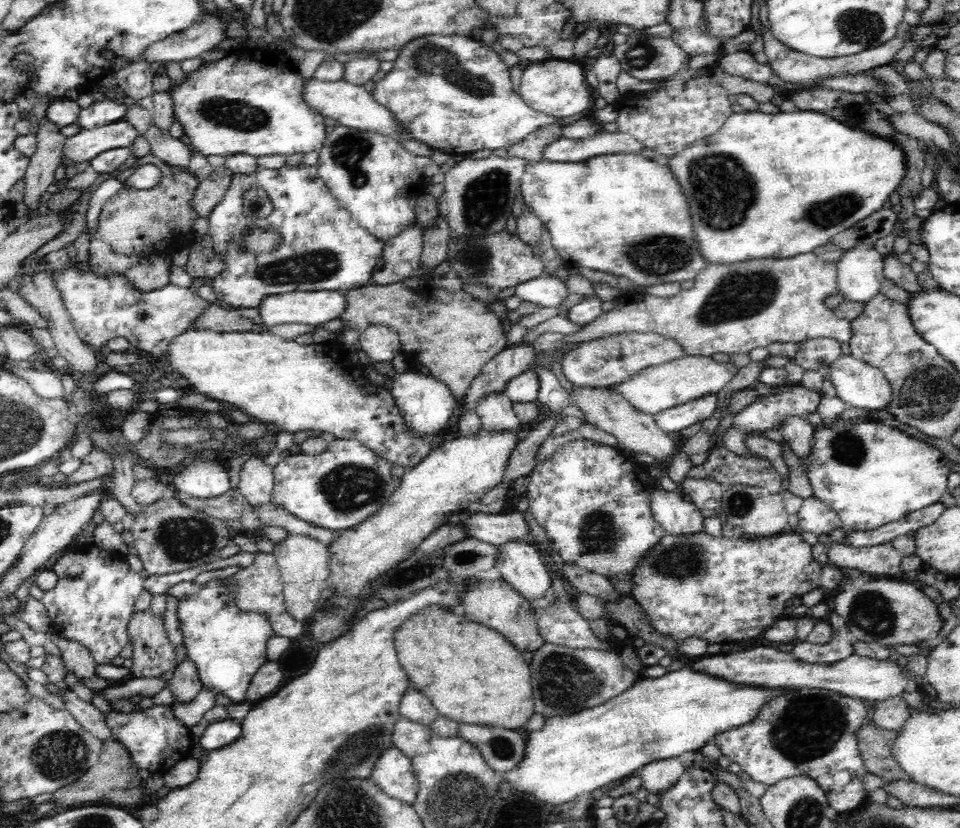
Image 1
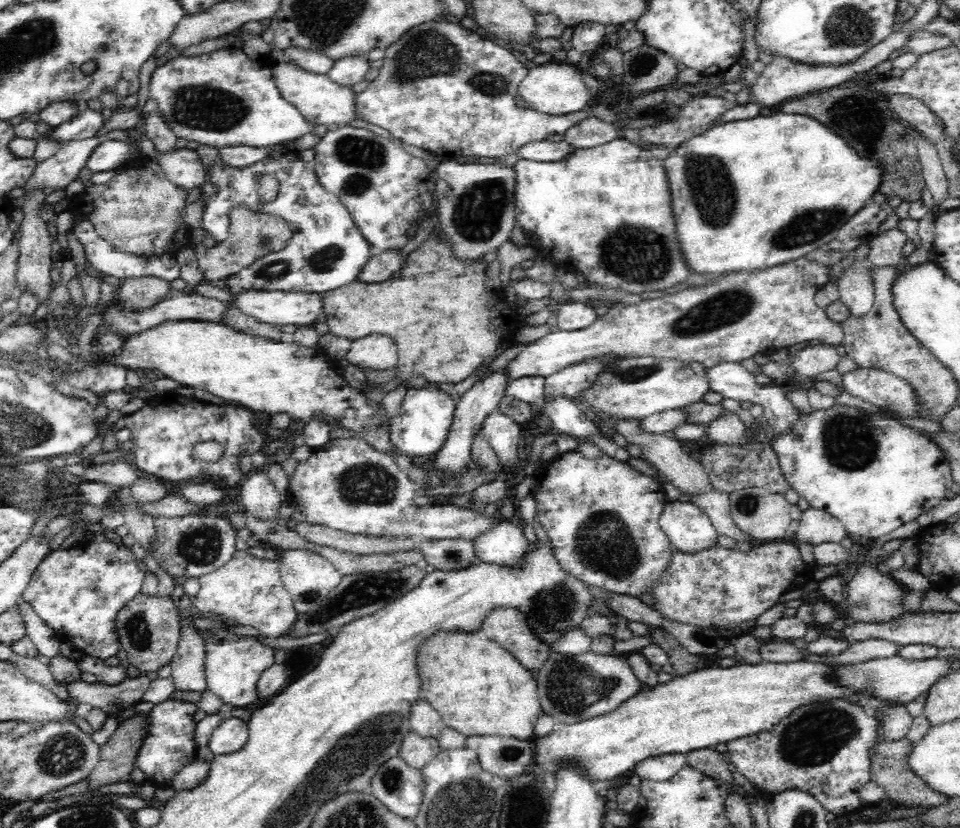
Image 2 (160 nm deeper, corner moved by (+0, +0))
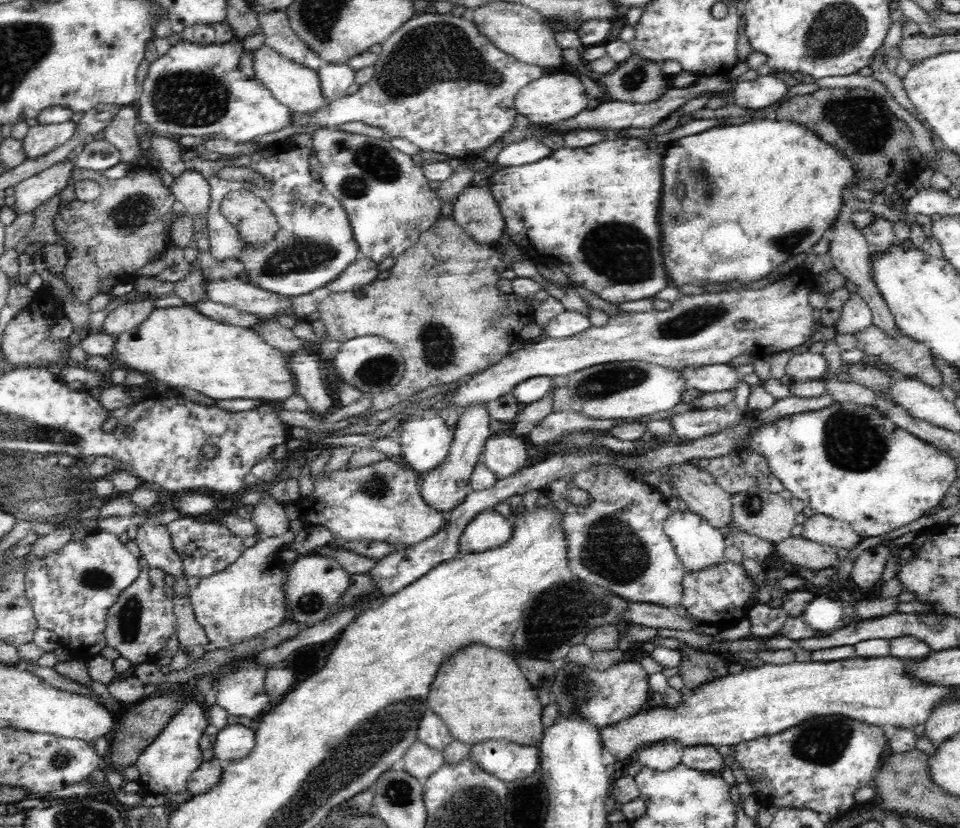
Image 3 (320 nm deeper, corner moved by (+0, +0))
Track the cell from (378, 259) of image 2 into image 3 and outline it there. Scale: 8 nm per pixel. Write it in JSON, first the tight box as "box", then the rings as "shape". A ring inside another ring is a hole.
{"box":[326,254,377,292],"shape":[[[358,254],[355,261],[341,272],[337,279],[326,286],[328,292],[346,292],[362,288],[377,278],[377,263]]]}

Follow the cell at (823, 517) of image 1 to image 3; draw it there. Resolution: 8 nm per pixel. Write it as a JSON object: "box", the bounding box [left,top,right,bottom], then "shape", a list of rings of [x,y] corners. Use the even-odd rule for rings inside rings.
{"box":[802,514,862,549],"shape":[[[813,514],[803,522],[802,537],[818,544],[853,549],[862,538],[844,521],[824,514]]]}

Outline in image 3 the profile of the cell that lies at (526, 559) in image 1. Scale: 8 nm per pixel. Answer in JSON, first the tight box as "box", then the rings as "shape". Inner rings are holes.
{"box":[457,511,513,555],"shape":[[[480,511],[457,540],[460,555],[480,554],[504,547],[512,539],[513,525],[496,511]]]}

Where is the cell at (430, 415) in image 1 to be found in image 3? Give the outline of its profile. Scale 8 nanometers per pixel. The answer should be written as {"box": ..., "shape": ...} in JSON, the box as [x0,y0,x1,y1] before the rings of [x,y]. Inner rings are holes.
{"box":[398,412,454,474],"shape":[[[424,412],[410,418],[398,434],[404,464],[423,474],[446,460],[454,439],[454,432],[450,431],[446,420],[434,412]]]}

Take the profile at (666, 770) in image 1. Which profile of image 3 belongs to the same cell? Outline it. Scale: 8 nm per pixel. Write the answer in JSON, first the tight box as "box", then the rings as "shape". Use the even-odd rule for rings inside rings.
{"box":[638,742,684,772],"shape":[[[662,742],[644,748],[639,752],[638,760],[642,766],[664,772],[681,762],[684,749],[676,742]]]}

